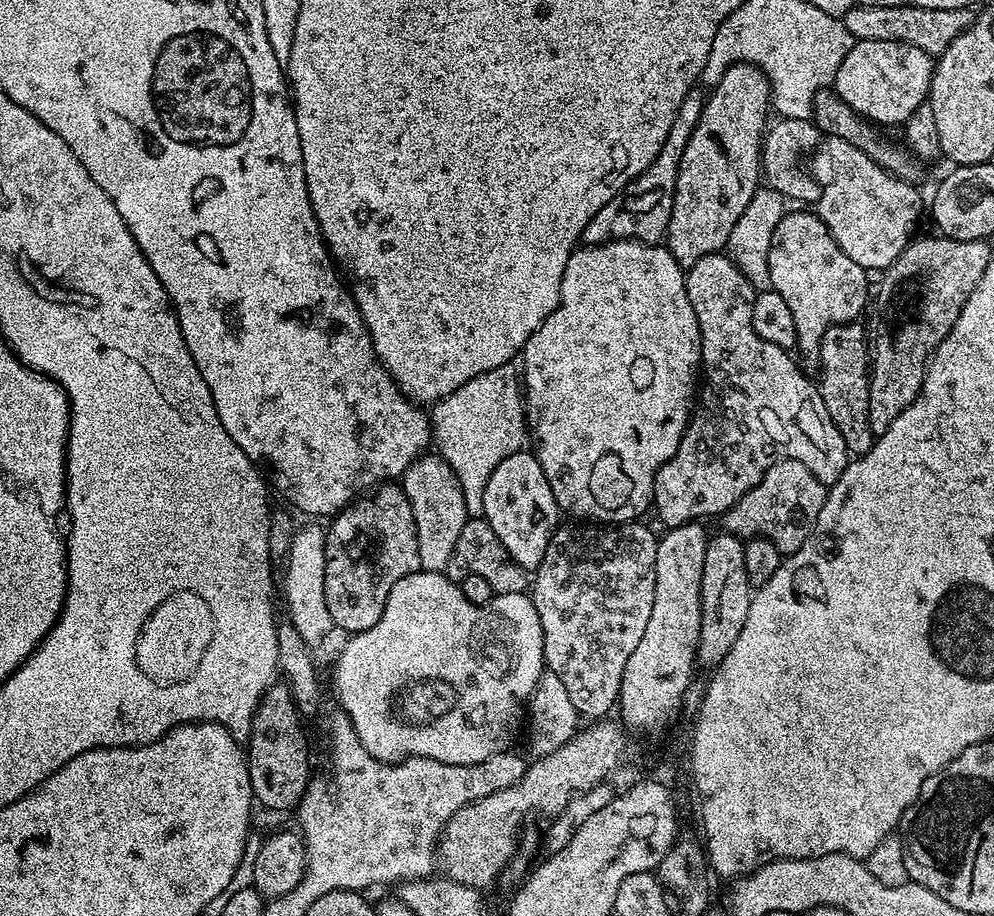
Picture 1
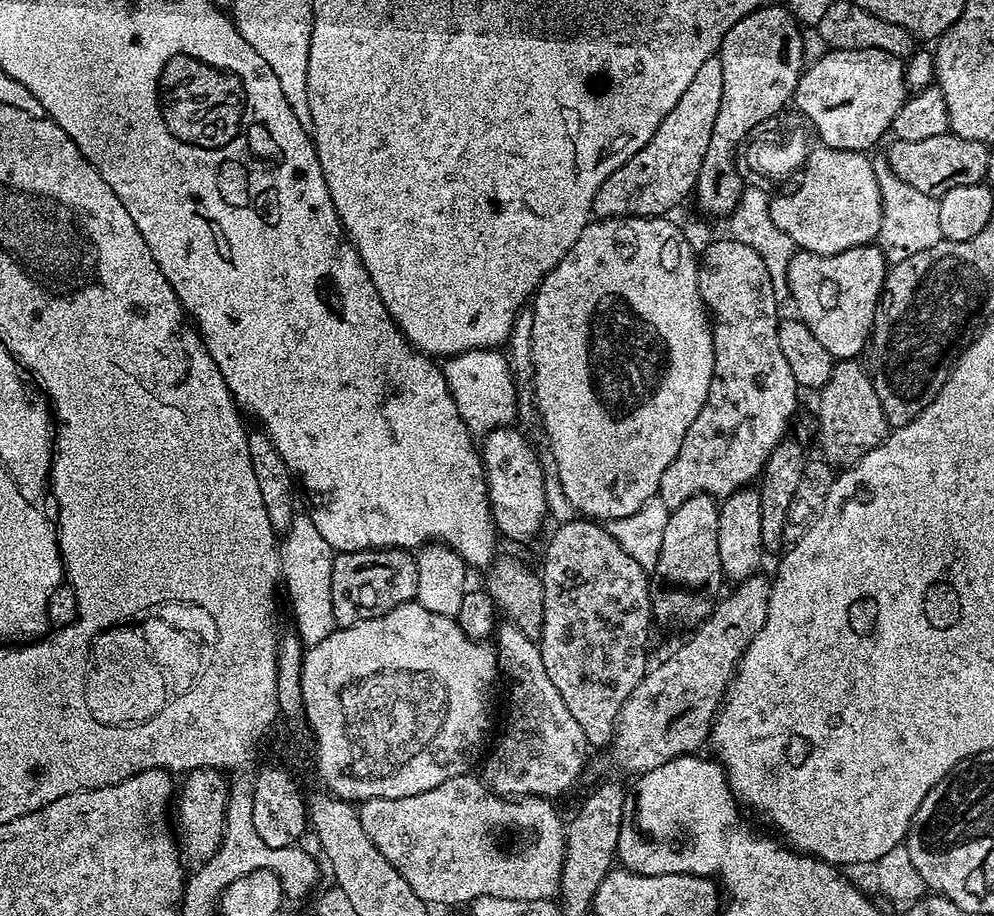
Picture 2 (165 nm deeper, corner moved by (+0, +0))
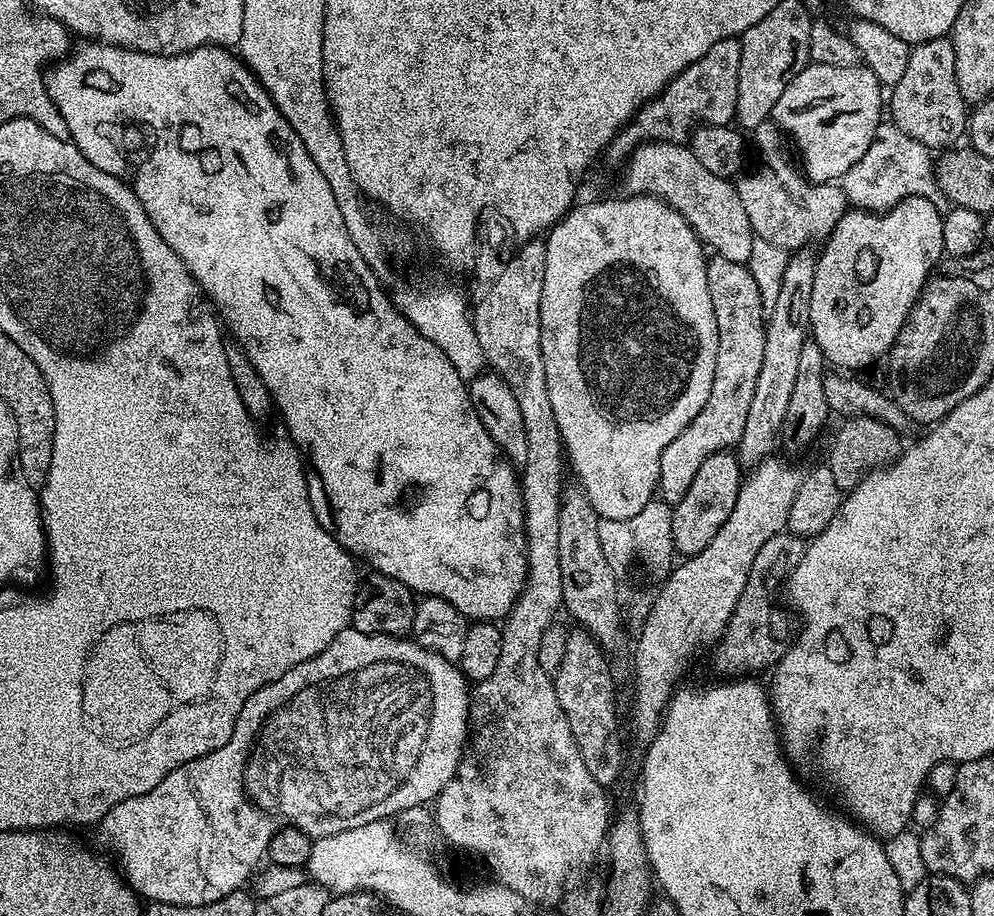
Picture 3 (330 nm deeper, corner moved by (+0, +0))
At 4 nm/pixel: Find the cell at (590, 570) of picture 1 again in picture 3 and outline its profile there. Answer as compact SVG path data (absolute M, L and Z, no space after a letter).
M583 630L569 631L566 638L566 654L562 666L554 674L558 706L570 722L570 734L580 748L586 770L605 790L620 776L620 736L616 733L616 696L612 693L614 681L604 651L596 645L596 639Z

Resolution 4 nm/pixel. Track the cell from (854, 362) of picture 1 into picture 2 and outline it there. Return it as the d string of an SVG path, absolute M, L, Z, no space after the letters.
M856 358L836 360L829 380L818 391L820 401L816 404L816 420L820 423L820 448L824 451L821 452L823 459L833 466L857 464L885 440L890 431L869 369L863 368L860 362Z

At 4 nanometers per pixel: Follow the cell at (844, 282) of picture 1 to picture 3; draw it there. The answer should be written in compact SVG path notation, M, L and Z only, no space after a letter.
M908 197L904 201L898 202L897 205L893 206L892 209L886 212L869 212L863 210L848 210L845 211L844 216L840 221L834 226L834 230L826 237L823 241L822 247L824 249L819 249L817 258L816 258L816 269L814 270L814 290L810 294L810 336L811 339L816 341L817 346L822 350L822 354L824 355L825 361L829 365L837 364L837 369L840 370L848 370L844 368L868 368L871 366L875 360L883 361L885 357L888 355L888 351L892 349L892 343L898 338L898 334L902 330L902 326L906 322L906 318L911 314L912 308L916 305L917 300L920 299L920 293L924 290L924 285L928 283L930 277L933 275L934 269L932 267L935 266L936 263L939 262L940 256L943 257L945 255L944 243L942 242L942 222L944 221L941 209L936 209L937 205L933 203L933 201L928 200L926 197Z

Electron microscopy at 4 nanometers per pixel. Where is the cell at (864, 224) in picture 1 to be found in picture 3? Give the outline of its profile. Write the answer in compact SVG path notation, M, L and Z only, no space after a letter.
M768 122L759 124L754 129L756 148L760 151L760 169L741 175L735 185L738 198L742 198L746 218L750 218L753 237L765 239L771 245L787 250L795 250L811 245L811 240L820 242L828 237L845 214L846 199L843 189L835 183L813 184L797 169L796 173L780 157L775 135L777 133L773 125Z

